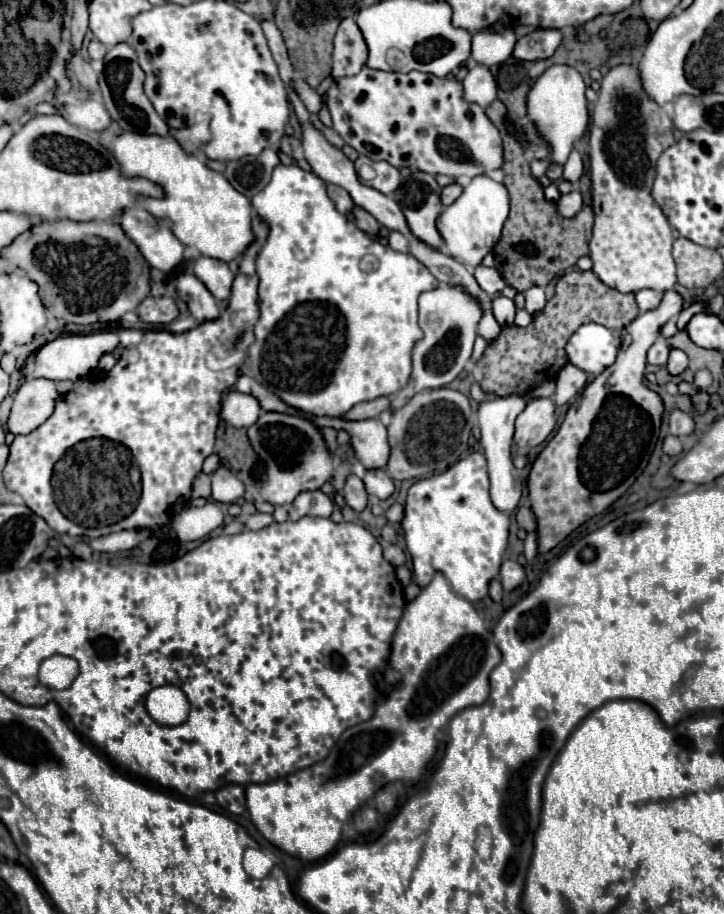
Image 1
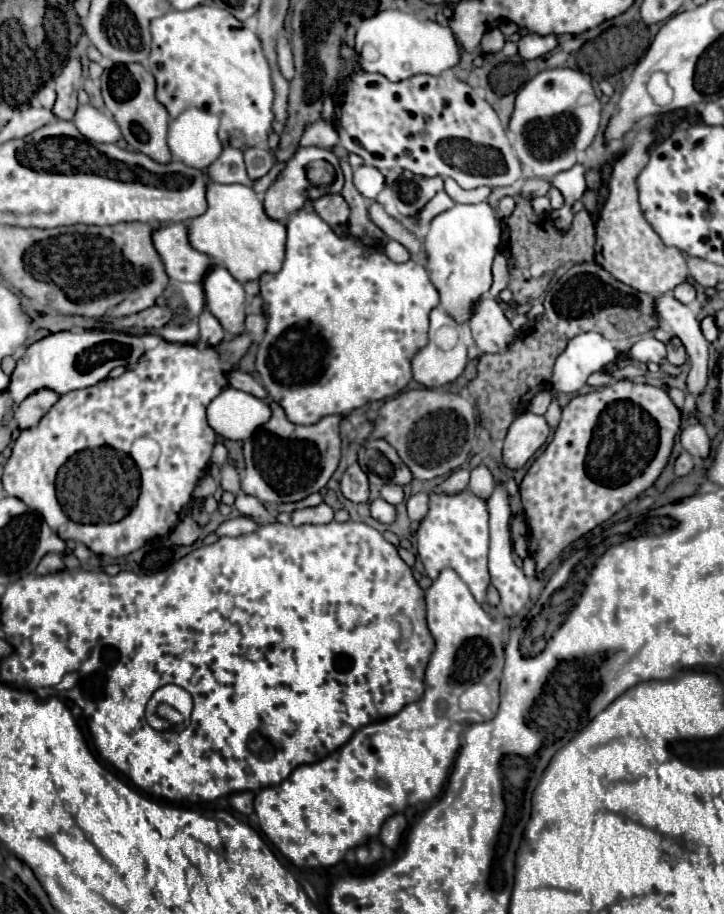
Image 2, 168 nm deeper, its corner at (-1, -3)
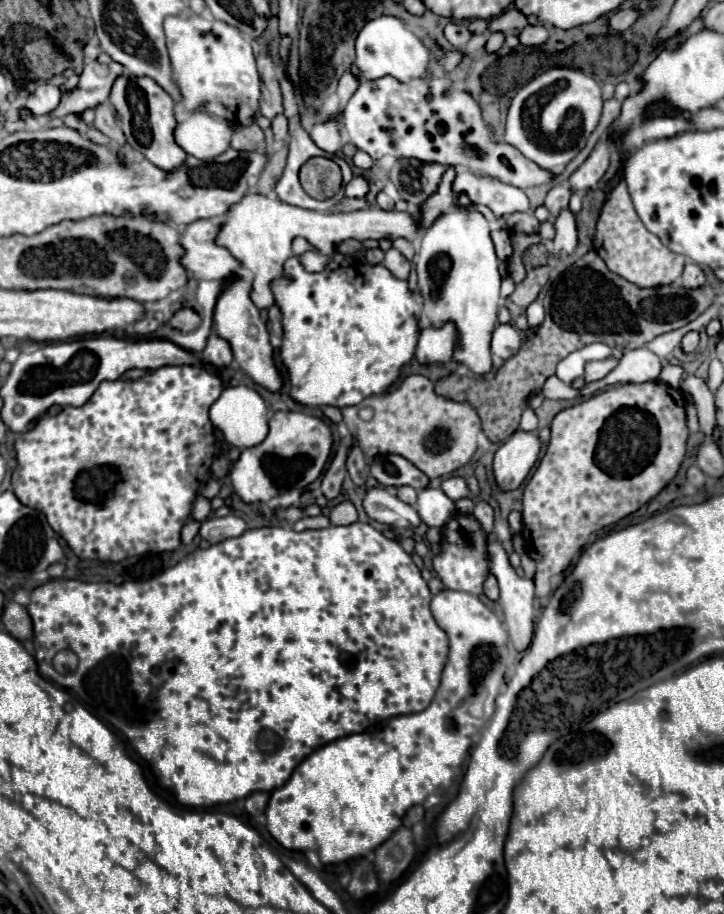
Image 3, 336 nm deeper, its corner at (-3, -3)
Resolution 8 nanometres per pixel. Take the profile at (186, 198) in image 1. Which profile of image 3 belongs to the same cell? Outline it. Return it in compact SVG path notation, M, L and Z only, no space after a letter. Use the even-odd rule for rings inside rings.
M252 178L248 184L249 191L244 198L230 206L230 210L224 216L224 222L220 224L220 230L216 234L216 244L224 246L244 268L252 270L254 282L252 282L252 300L258 308L270 308L274 304L274 296L270 292L270 282L280 276L284 262L292 254L292 240L296 236L304 236L314 250L306 252L302 256L304 268L308 272L320 272L324 264L328 262L328 252L334 252L336 246L346 240L380 240L388 238L394 240L398 236L414 242L422 236L422 212L396 212L396 210L382 210L380 206L370 206L366 210L354 210L354 212L336 212L336 214L320 214L304 208L296 208L290 204L284 204L278 198L262 196L257 191L258 178Z

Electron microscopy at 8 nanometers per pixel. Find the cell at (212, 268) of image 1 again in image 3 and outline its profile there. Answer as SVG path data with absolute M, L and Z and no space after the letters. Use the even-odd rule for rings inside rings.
M232 278L226 282L216 308L214 308L214 330L220 332L220 336L224 336L224 340L228 340L232 344L232 352L234 358L238 362L238 366L260 386L276 392L282 386L282 378L278 374L278 370L274 368L274 360L272 360L272 346L268 340L268 328L266 322L260 318L258 308L254 306L254 302L248 296L248 288L250 286L250 278ZM256 328L258 334L250 334L250 330Z

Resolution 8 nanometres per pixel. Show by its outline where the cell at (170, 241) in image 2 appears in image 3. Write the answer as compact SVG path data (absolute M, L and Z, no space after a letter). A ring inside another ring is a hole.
M196 220L180 234L184 256L180 264L194 280L228 280L234 276L240 262L214 242L218 220Z

